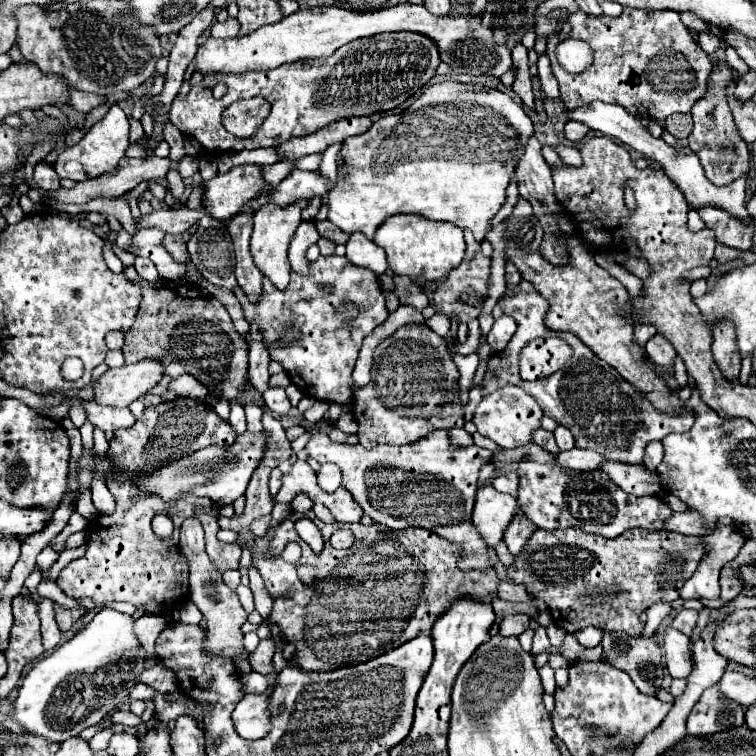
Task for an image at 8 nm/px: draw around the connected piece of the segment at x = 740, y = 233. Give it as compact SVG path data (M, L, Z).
M700 208L700 218L708 228L716 232L716 242L738 248L738 250L750 250L752 248L752 228L742 228L734 216L726 216L720 208Z

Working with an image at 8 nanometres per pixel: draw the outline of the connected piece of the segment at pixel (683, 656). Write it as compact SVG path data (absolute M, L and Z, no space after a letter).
M668 626L662 636L662 646L666 652L666 668L670 676L688 678L692 670L692 652L688 648L688 636Z

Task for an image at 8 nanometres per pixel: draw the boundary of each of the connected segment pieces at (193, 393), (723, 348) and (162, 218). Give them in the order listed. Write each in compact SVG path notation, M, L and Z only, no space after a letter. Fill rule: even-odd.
M182 374L180 378L172 380L168 384L168 390L174 392L174 396L184 396L184 398L198 398L204 400L208 396L206 388L202 388L202 384L198 384L198 380L194 380L194 376L190 374Z
M716 324L712 328L714 342L712 342L712 356L722 372L724 380L736 382L740 374L740 356L738 348L734 348L734 328L730 324Z
M160 208L154 210L150 214L142 214L140 218L134 218L134 226L136 230L144 230L144 228L160 228L166 234L182 234L188 226L196 224L196 220L200 216L204 216L206 210L202 208L200 212L196 210L188 210L188 208L180 208L180 210L168 210L168 208Z

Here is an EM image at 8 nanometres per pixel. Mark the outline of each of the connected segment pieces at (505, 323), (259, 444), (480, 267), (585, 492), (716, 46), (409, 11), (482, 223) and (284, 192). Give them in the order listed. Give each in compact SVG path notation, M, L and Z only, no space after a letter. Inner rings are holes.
M502 316L494 322L494 326L492 326L490 334L486 336L486 340L494 348L494 352L498 352L498 350L506 348L506 344L514 336L514 332L516 332L516 320L510 318L510 316Z
M246 430L230 448L218 448L210 446L204 450L198 450L190 456L184 456L176 462L170 462L168 466L156 470L150 476L140 476L138 478L138 488L142 492L154 492L162 496L164 500L176 500L178 494L182 492L194 492L196 496L208 496L216 504L232 504L238 496L246 492L246 484L258 466L258 460L262 458L266 442L266 432L264 430L257 435Z
M464 230L464 238L466 238L466 254L464 254L462 264L460 264L458 268L454 268L454 270L448 274L448 278L446 278L446 280L434 290L434 294L432 294L432 306L434 306L434 310L436 310L438 314L448 316L450 320L456 318L460 324L462 324L462 322L468 324L470 320L476 320L476 318L480 316L480 312L482 312L482 308L484 308L484 300L486 300L486 296L488 296L488 288L490 288L490 258L486 258L486 256L482 254L480 242L472 236L470 230ZM470 292L480 294L484 300L482 300L480 304L462 302L460 296L462 296L462 294L470 294Z
M520 462L520 494L518 504L528 520L546 532L578 528L588 534L600 534L604 538L620 536L630 528L662 530L662 522L670 516L670 508L658 496L634 496L626 494L616 484L608 482L604 472L578 472L566 470L558 464L546 462Z
M700 32L700 36L698 36L698 44L706 50L708 56L716 56L716 52L720 50L722 40L716 38L712 32Z
M400 4L392 8L384 8L378 12L352 12L344 10L338 6L320 6L320 8L310 8L310 10L298 10L286 18L282 18L276 24L260 26L258 30L246 34L246 36L236 36L236 38L226 38L226 40L216 40L208 38L202 46L198 46L194 64L196 70L204 76L208 74L244 74L252 70L270 70L278 68L288 62L298 62L306 58L328 58L338 50L340 46L364 38L364 36L374 36L382 32L398 32L398 30L412 30L420 32L426 36L432 36L432 40L440 48L440 56L444 62L452 66L454 72L468 72L472 76L480 74L490 74L500 78L510 66L512 58L508 50L502 50L502 46L494 44L492 32L478 24L468 24L468 18L464 14L448 14L448 16L434 16L430 14L424 4Z
M438 82L438 84L428 84L422 92L422 96L418 96L408 108L406 112L400 114L388 114L382 116L378 122L374 122L370 126L370 130L366 130L364 134L353 136L343 142L342 148L337 159L337 184L334 190L328 192L328 222L336 224L342 232L350 234L350 232L364 232L368 238L374 236L374 232L378 230L378 226L394 216L394 214L418 214L424 216L428 220L444 220L444 222L452 222L460 228L470 228L474 232L474 236L482 242L484 240L484 232L488 230L488 222L490 218L498 212L498 208L504 204L506 198L506 186L512 178L514 172L514 164L518 164L518 152L522 152L522 140L526 140L526 136L532 134L532 122L526 116L526 112L522 110L522 106L518 102L514 102L508 94L498 92L498 90L490 90L490 92L474 92L474 88L462 88L462 84L454 84L454 82Z
M294 170L278 184L278 188L270 190L270 200L276 204L290 204L300 198L324 196L330 184L332 182L326 180L318 170Z

